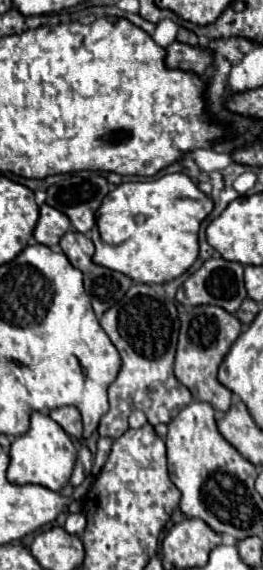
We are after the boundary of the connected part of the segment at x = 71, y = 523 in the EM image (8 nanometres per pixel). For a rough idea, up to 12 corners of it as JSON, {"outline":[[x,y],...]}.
{"outline":[[70,514],[64,528],[70,534],[82,534],[86,514]]}

